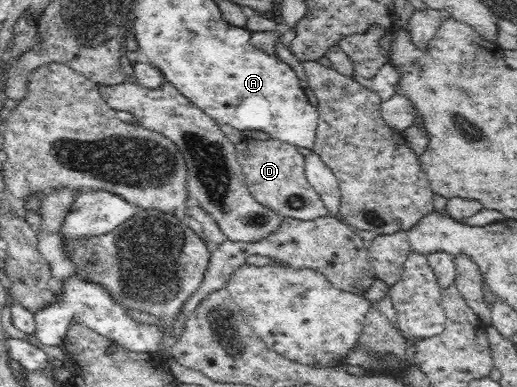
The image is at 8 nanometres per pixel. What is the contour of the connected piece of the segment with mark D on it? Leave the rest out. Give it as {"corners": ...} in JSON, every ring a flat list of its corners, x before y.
{"corners":[[245,138,236,144,236,155,248,190,256,201,283,218,314,220,331,216,304,171,304,157,295,145,269,138]]}

